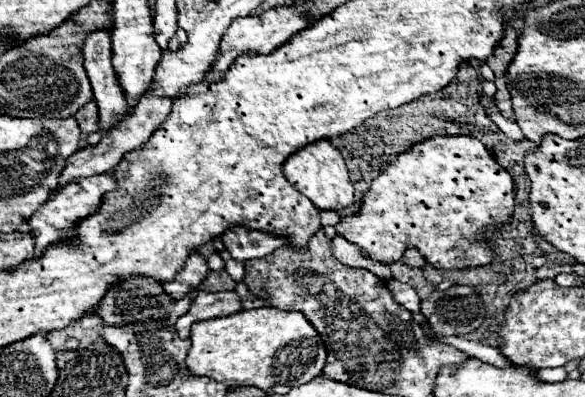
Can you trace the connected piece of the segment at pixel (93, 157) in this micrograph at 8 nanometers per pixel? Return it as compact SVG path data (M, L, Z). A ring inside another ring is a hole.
M145 93L139 103L135 105L133 113L123 121L123 125L115 127L115 131L111 131L109 135L105 135L101 139L101 143L97 147L87 147L83 151L75 151L69 159L67 159L67 165L63 169L63 173L59 175L59 183L57 183L57 189L51 193L51 197L63 189L65 185L69 185L71 181L79 179L79 177L89 177L89 175L99 175L99 173L111 173L117 163L123 159L123 155L131 149L137 149L141 147L143 143L147 143L147 139L151 137L151 133L165 121L165 117L171 113L171 99L165 99L165 97L155 97L153 93Z

